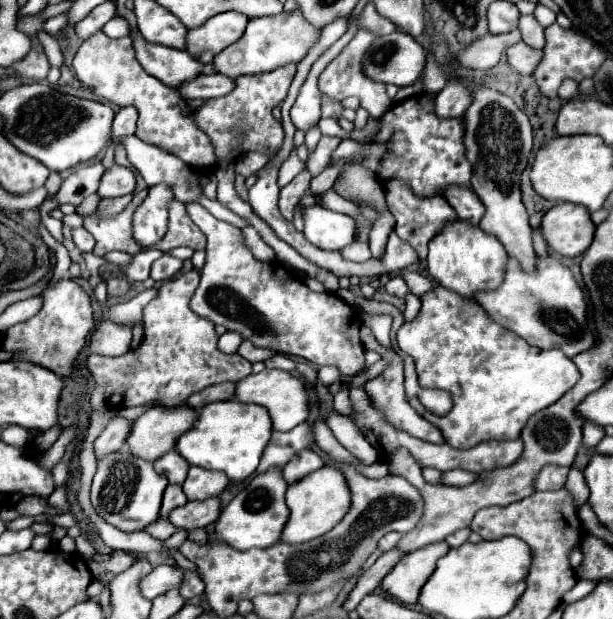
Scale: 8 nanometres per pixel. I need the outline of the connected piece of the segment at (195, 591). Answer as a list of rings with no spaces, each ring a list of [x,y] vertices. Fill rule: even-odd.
[[[184,570],[184,586],[180,586],[180,594],[184,596],[184,600],[190,600],[194,596],[200,596],[204,592],[204,582],[200,580],[200,576],[196,572],[188,572]]]

